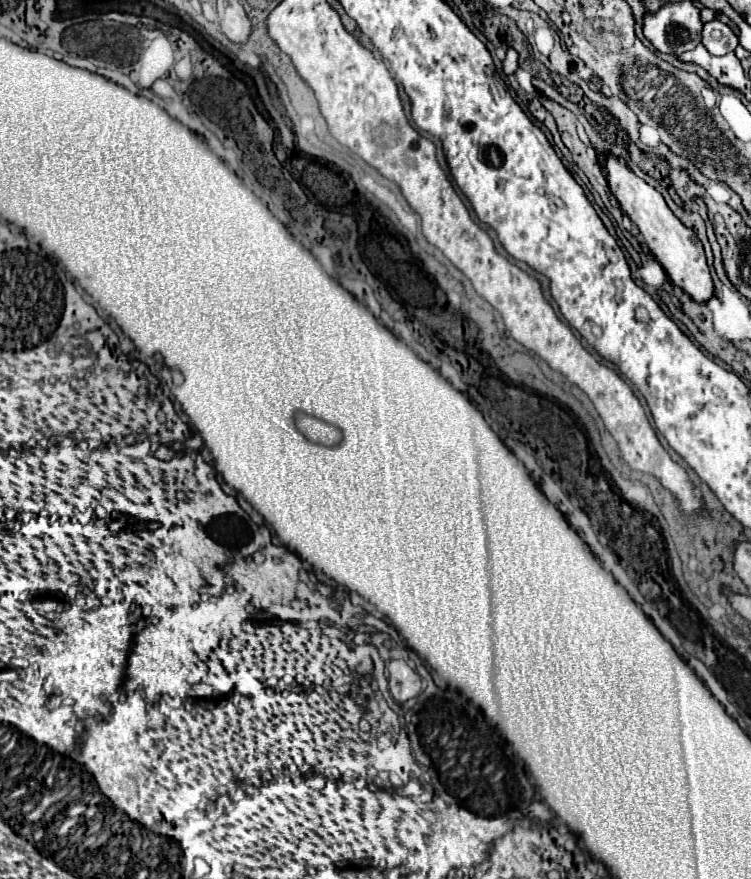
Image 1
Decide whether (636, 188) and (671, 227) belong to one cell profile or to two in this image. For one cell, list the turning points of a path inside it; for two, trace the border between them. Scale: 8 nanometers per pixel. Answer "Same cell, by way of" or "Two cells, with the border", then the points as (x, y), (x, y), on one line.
Same cell, by way of (655, 206)

